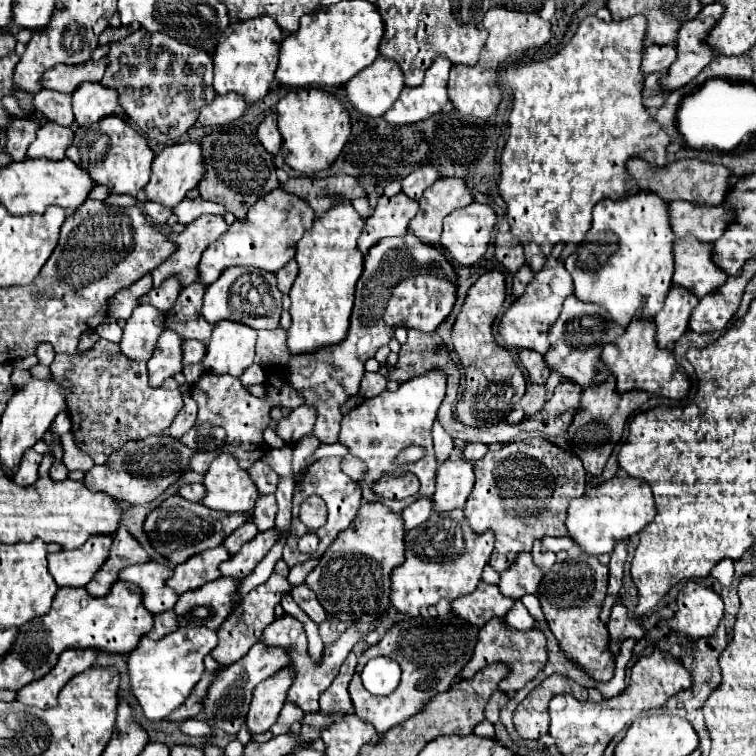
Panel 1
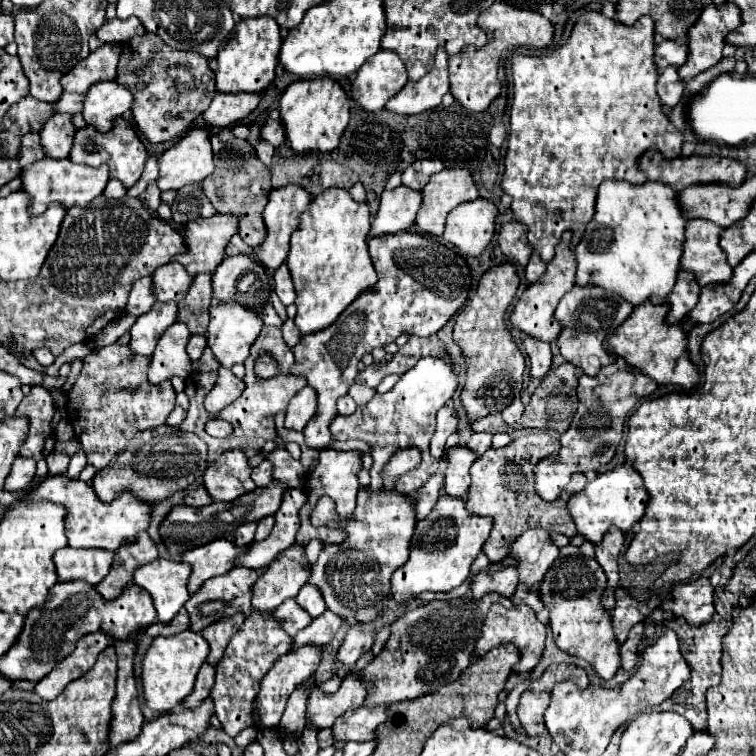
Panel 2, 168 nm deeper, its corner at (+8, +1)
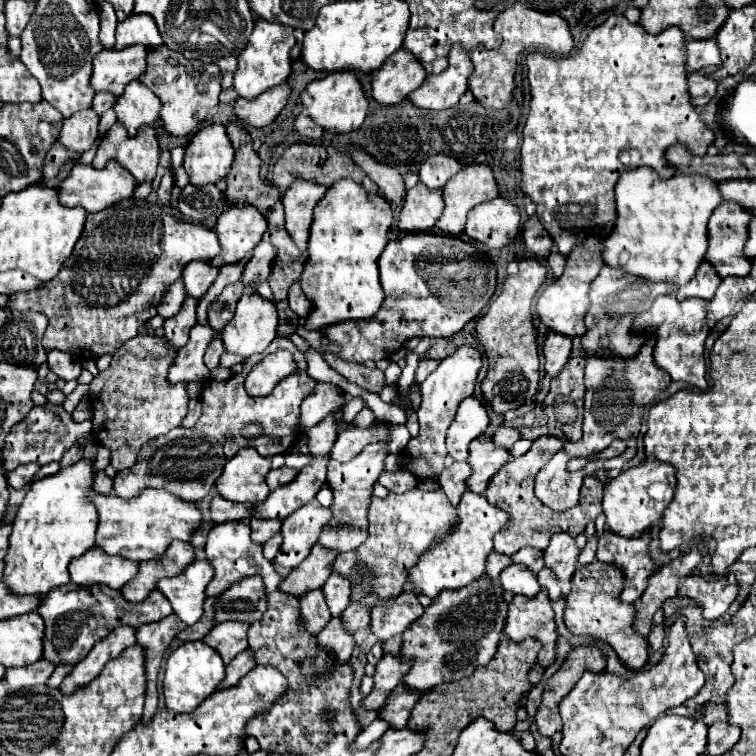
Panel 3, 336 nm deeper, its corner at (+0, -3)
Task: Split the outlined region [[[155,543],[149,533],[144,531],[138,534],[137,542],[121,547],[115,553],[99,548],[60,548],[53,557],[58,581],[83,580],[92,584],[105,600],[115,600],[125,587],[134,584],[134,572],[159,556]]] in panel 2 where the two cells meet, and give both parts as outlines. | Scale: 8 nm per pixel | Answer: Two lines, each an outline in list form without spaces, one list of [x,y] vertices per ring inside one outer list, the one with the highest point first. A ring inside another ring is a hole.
[[[144,531],[138,534],[137,542],[115,552],[109,574],[94,587],[105,600],[117,599],[125,587],[134,584],[134,572],[159,556],[155,543],[149,533]]]
[[[60,548],[53,557],[58,581],[83,580],[95,587],[109,574],[114,556],[114,552],[99,548]]]

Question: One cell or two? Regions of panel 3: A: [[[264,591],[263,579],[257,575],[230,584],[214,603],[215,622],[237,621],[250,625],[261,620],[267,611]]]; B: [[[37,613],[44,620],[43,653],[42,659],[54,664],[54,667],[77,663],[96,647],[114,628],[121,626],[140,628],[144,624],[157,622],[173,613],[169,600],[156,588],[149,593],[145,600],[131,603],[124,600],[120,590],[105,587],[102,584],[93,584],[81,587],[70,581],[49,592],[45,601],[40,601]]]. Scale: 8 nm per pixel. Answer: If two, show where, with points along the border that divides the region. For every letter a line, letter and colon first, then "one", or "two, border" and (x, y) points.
A: one
B: one

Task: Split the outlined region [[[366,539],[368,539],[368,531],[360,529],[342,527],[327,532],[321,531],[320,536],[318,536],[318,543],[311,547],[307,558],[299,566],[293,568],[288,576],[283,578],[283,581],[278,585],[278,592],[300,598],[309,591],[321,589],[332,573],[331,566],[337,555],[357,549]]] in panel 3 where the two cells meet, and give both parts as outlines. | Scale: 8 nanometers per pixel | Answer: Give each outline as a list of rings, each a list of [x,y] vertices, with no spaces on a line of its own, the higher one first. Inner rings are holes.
[[[342,527],[327,532],[321,531],[318,544],[326,548],[326,551],[335,551],[340,554],[357,549],[366,539],[368,539],[368,531]]]
[[[316,543],[307,558],[283,578],[278,592],[300,598],[309,591],[321,589],[332,573],[331,566],[337,555],[335,551],[326,551]]]

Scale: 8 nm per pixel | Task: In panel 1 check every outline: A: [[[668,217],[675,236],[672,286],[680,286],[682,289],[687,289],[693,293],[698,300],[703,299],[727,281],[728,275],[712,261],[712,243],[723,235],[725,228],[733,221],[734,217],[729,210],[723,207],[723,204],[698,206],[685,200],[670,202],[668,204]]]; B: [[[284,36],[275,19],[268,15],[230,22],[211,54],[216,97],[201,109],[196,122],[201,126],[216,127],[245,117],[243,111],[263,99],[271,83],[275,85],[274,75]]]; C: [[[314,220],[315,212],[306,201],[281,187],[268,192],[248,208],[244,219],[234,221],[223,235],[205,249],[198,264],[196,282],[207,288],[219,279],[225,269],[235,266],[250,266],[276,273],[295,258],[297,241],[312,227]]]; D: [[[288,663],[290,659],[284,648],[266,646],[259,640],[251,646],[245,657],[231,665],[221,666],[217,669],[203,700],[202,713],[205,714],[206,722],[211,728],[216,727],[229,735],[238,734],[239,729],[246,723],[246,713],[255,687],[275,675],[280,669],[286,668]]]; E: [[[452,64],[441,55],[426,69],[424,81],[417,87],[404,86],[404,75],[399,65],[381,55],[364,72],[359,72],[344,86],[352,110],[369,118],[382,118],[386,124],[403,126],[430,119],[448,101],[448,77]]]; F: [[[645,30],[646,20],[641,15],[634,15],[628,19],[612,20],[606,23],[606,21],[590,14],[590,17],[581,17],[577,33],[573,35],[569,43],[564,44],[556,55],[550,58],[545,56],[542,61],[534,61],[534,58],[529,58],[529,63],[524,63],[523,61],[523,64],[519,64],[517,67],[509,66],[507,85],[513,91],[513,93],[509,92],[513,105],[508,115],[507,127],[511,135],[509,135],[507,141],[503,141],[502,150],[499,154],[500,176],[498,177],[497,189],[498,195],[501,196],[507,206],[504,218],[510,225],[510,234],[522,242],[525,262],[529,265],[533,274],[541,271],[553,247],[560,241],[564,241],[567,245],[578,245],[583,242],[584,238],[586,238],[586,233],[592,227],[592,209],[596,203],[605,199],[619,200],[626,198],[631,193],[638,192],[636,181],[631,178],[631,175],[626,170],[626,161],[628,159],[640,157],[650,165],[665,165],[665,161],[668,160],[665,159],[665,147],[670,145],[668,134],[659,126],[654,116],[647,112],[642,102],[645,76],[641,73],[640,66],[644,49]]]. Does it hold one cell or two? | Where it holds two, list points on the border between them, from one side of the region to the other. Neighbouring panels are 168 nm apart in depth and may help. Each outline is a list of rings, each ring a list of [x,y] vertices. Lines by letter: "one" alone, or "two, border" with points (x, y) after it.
A: two, border (675, 238), (694, 236), (702, 242), (711, 243)
B: two, border (216, 94), (224, 94), (229, 91), (236, 92), (249, 106)
C: one
D: one
E: two, border (403, 85), (398, 96), (382, 117)
F: one

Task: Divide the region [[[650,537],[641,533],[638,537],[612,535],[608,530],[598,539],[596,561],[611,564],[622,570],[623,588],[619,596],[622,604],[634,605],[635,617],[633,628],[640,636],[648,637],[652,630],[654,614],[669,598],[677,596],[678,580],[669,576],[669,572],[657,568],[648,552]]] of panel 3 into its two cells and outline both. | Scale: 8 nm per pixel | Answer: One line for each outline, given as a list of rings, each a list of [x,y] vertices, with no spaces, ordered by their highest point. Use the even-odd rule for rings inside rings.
[[[608,530],[598,539],[596,561],[611,564],[622,570],[623,588],[619,596],[622,604],[635,605],[643,594],[647,579],[655,573],[657,567],[648,552],[650,537],[648,533],[641,533],[638,537],[621,537],[612,535]]]
[[[657,568],[647,579],[646,587],[639,600],[635,602],[633,628],[640,636],[648,637],[652,630],[654,614],[669,598],[677,596],[678,580],[669,576],[669,572]]]

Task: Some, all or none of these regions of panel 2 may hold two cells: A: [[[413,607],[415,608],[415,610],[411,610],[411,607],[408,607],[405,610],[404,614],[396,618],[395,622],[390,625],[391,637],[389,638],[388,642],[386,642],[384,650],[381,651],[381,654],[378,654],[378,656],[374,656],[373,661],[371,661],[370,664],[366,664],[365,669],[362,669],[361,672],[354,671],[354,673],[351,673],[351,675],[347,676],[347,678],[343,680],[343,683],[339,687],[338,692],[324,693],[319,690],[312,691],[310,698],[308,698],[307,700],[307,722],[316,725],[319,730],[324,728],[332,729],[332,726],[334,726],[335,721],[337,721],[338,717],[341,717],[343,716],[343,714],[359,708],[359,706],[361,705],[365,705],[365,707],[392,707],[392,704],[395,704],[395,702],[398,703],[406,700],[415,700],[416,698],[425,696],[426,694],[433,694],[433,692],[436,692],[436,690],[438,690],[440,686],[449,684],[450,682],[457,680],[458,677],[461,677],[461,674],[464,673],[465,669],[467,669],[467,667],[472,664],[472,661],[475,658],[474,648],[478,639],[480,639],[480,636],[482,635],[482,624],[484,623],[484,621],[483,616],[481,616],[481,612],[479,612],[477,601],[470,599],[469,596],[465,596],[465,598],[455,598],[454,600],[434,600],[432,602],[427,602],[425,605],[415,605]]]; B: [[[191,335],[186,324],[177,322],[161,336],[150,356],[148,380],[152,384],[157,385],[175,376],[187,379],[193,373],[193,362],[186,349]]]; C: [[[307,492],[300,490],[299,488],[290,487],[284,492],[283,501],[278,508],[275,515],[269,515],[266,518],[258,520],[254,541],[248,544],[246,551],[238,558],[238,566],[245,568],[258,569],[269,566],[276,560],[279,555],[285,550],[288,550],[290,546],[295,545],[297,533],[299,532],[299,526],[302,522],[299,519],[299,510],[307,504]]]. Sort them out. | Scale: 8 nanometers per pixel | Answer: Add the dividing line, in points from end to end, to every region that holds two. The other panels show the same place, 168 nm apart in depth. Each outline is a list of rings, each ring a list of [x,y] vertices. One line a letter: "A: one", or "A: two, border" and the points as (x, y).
A: two, border (361, 672), (361, 680), (366, 691), (364, 704)
B: one
C: two, border (274, 515), (273, 525), (266, 538), (254, 541)

